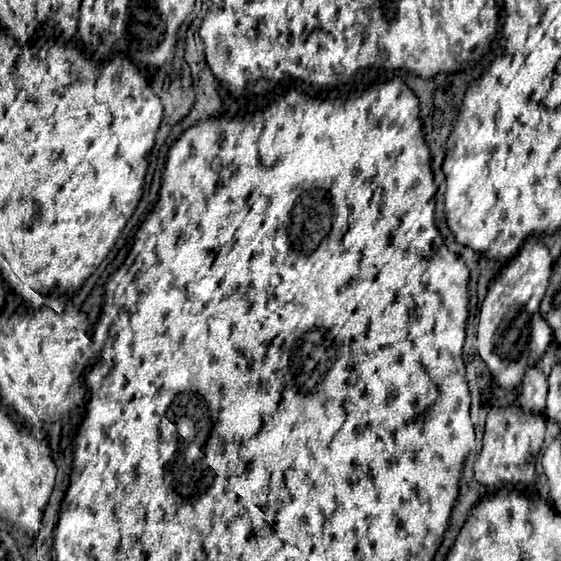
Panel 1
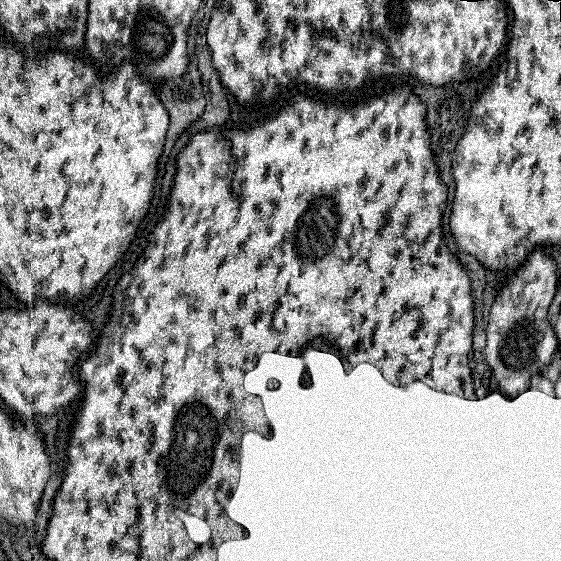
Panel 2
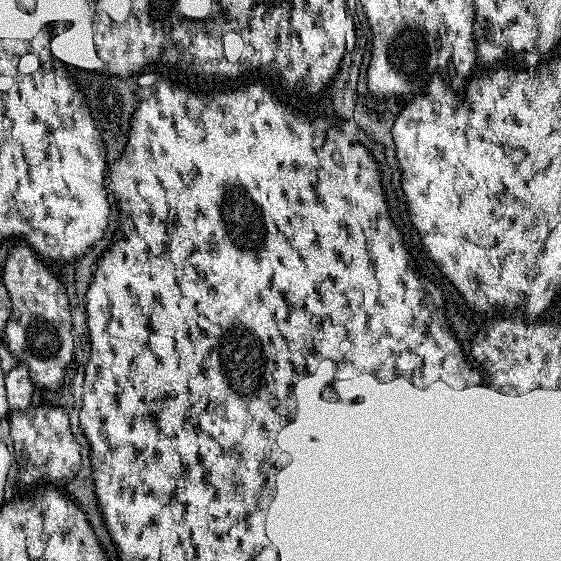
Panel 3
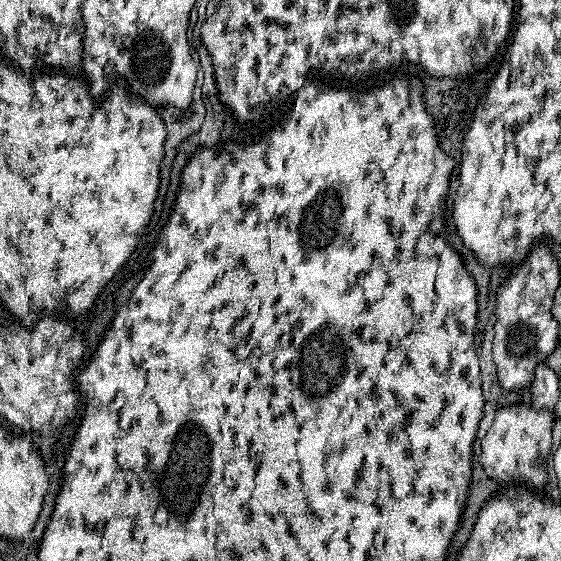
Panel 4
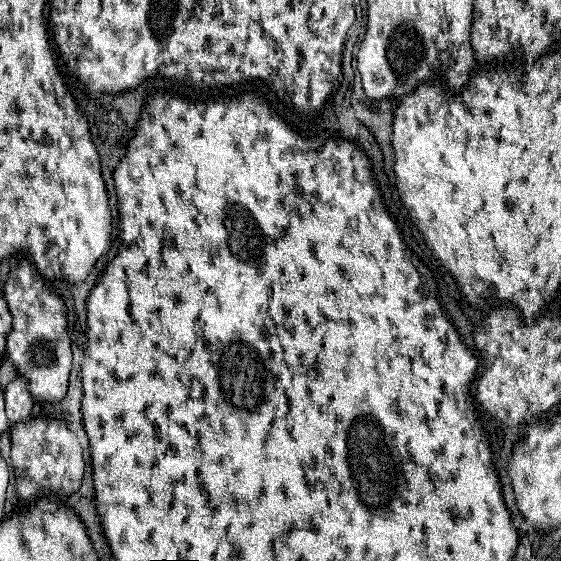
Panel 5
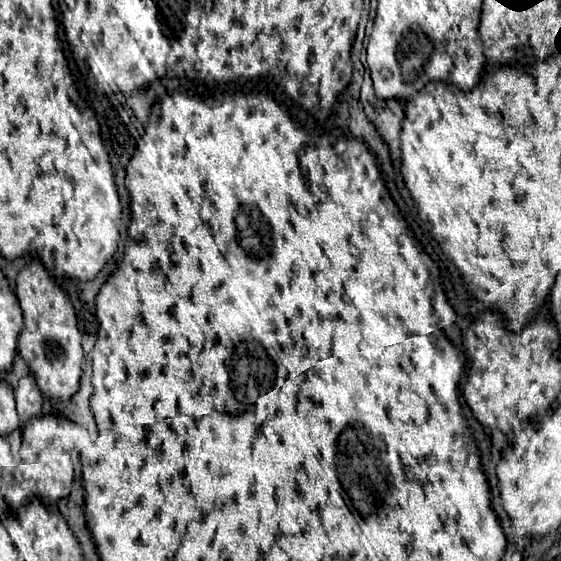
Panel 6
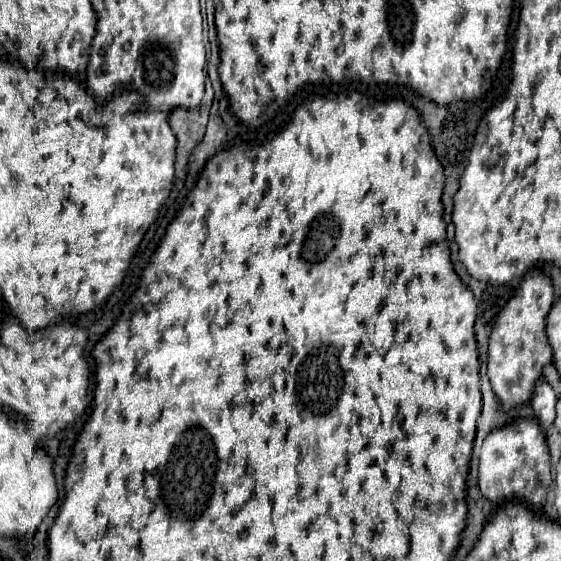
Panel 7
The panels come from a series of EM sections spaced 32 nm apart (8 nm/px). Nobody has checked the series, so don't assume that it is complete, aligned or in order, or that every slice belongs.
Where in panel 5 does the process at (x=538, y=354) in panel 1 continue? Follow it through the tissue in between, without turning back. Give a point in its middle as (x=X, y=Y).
(x=39, y=345)

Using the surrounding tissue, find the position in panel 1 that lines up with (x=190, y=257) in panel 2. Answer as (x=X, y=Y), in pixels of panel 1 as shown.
(x=183, y=250)

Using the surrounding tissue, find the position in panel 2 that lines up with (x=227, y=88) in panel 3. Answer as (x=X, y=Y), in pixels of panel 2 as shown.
(x=332, y=99)

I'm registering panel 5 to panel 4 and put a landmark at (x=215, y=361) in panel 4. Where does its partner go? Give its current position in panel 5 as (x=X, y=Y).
(x=342, y=349)

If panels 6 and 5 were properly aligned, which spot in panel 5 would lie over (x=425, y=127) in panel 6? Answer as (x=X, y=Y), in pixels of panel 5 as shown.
(x=414, y=130)

